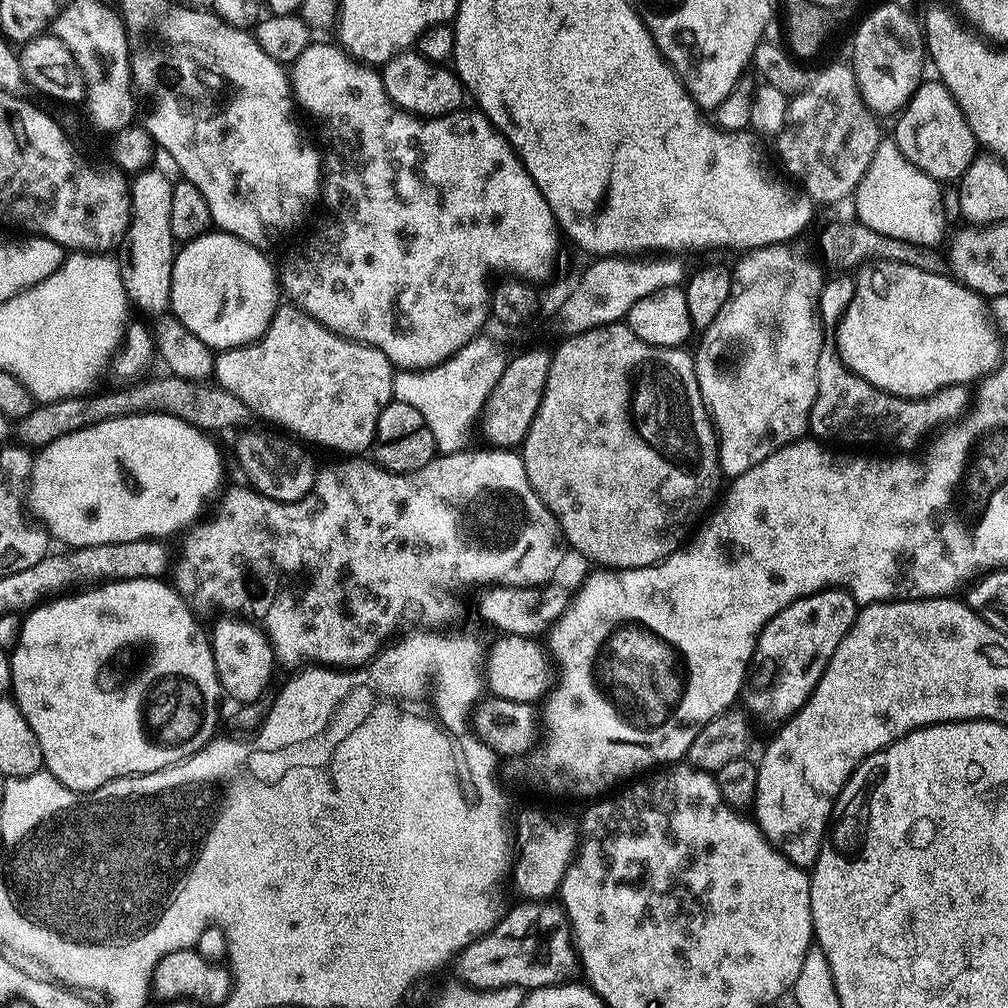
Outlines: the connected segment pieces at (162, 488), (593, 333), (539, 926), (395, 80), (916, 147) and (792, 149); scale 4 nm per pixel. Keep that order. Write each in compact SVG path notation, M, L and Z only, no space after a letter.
M140 412L136 416L110 418L106 422L98 422L94 426L86 426L82 430L74 430L74 434L66 434L62 438L54 438L45 448L35 453L34 463L26 481L26 508L37 516L45 532L53 541L61 540L61 545L68 548L85 548L86 546L102 546L110 542L134 542L135 540L154 540L170 536L174 530L186 522L195 521L198 508L205 502L206 496L212 495L224 476L224 464L220 461L220 452L216 449L215 439L209 433L195 428L177 416L167 416L165 412Z
M624 322L598 326L577 336L561 339L560 342L556 352L551 353L552 361L548 367L542 402L538 406L538 414L534 414L534 422L522 445L526 478L530 478L530 486L534 486L538 498L542 498L542 502L560 523L560 531L567 547L572 547L574 551L581 552L586 559L593 560L596 563L593 565L603 566L608 570L619 570L658 564L670 553L680 551L689 539L690 533L697 527L698 521L713 507L721 491L720 445L708 405L704 403L702 390L698 386L693 353L683 347L663 348L650 342L642 342L642 338L638 338L638 334L634 334L634 330L630 330Z
M551 899L523 903L505 911L490 932L460 953L458 965L467 985L531 990L562 984L575 977L572 975L578 972L578 955L564 908Z
M405 50L390 58L383 65L382 75L388 96L400 108L416 116L447 116L449 112L459 112L465 107L466 89L455 71L447 63L428 60L416 50Z
M928 78L921 82L895 120L894 139L899 150L918 170L924 171L936 181L959 181L966 174L970 162L976 160L978 145L974 134L958 102L954 102L950 90L946 90L946 86L939 79Z
M834 64L809 81L804 92L789 101L787 122L776 138L778 152L785 168L802 185L813 201L838 202L854 192L866 172L870 160L882 139L875 115L865 106L857 89L856 76L847 64Z

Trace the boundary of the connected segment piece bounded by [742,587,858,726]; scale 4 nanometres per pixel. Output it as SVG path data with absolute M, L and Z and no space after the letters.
M839 587L839 588L825 588L822 592L815 592L813 596L807 596L801 600L794 601L790 606L786 606L779 614L763 630L760 635L756 637L756 649L752 655L752 663L748 669L746 683L742 688L742 702L757 716L760 720L765 720L768 724L779 725L781 722L791 718L796 712L799 712L800 707L805 704L812 696L812 691L818 686L818 682L822 678L822 674L826 670L826 666L830 662L830 658L834 658L834 650L838 650L838 642L842 642L842 638L846 638L846 634L850 630L850 626L856 621L856 613L858 605L852 593Z

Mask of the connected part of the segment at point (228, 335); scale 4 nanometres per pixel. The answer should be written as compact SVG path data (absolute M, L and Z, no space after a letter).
M209 230L204 235L187 241L177 251L172 271L171 315L213 350L240 348L244 344L253 344L270 326L282 300L277 269L264 256L267 255L261 249L250 246L250 242L242 242L242 238L234 238L234 234L219 230Z

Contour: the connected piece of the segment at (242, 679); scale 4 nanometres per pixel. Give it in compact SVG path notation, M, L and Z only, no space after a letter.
M224 618L216 630L211 631L210 639L214 666L227 699L229 696L236 700L237 705L249 704L269 691L268 683L272 680L272 671L278 668L278 661L272 652L272 643L259 627L240 618Z

